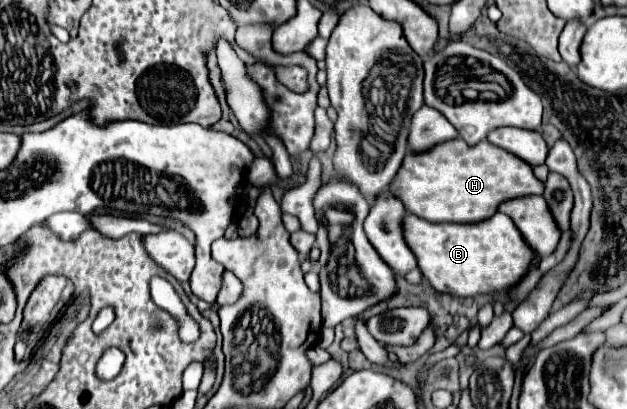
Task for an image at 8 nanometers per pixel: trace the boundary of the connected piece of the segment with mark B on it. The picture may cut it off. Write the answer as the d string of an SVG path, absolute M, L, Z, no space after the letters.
M500 212L480 224L430 224L428 220L406 214L402 232L408 248L416 256L422 276L438 288L438 292L450 292L454 296L506 290L528 272L530 256L534 256L512 220Z

